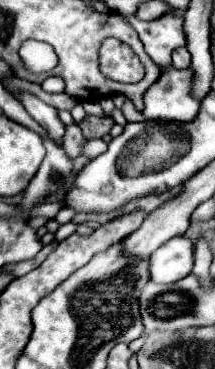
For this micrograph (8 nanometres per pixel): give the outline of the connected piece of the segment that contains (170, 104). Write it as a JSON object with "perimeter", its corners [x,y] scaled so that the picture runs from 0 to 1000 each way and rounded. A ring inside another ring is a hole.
{"perimeter":[[[786,184],[767,195],[749,195],[749,206],[730,211],[730,222],[712,228],[712,238],[693,238],[693,249],[674,249],[665,260],[665,298],[637,298],[628,282],[591,266],[572,282],[572,314],[591,320],[591,331],[684,331],[684,325],[823,325],[823,331],[888,331],[916,304],[926,304],[926,271],[907,271],[888,260],[888,217],[898,201],[888,190],[814,190]]]}

